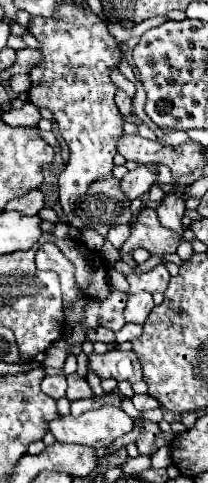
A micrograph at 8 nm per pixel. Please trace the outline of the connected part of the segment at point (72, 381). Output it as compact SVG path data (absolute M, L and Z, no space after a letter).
M79 373L69 375L69 377L67 377L67 383L69 383L69 389L67 389L67 399L69 399L69 401L93 397L93 391L91 391L89 383L87 383Z

